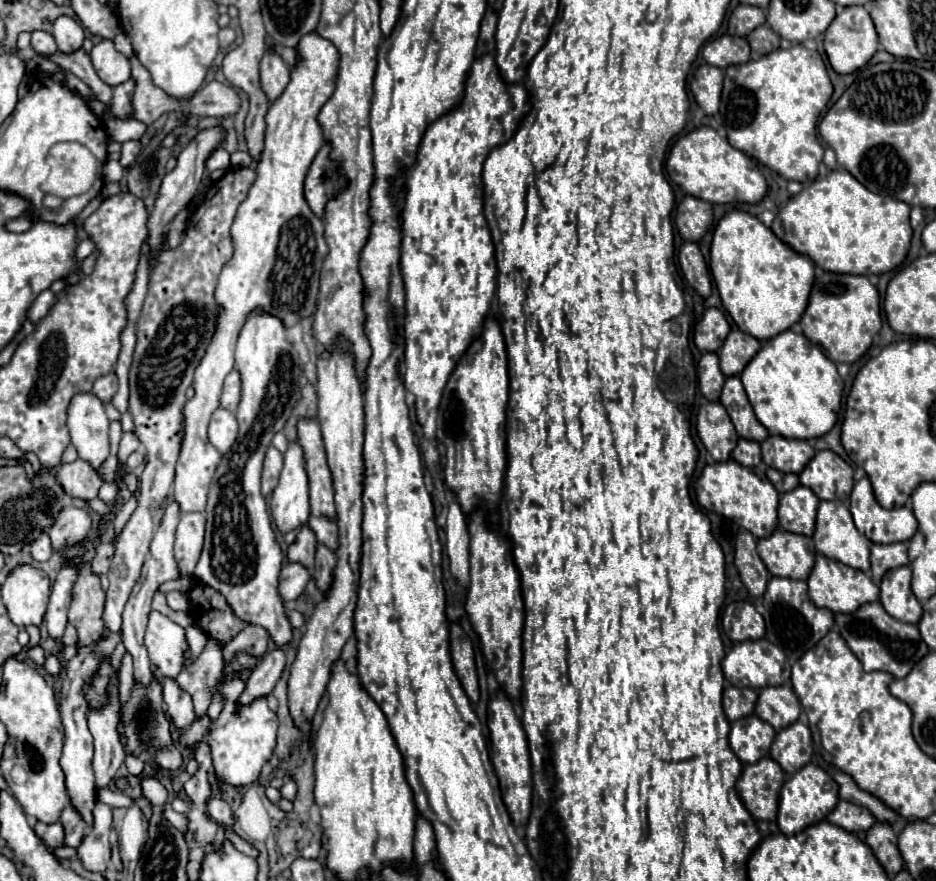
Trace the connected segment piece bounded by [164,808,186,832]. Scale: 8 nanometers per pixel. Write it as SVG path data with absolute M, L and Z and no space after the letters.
M164 808L164 818L168 818L168 822L176 828L180 828L182 832L186 830L186 818L182 814L176 814L172 808Z

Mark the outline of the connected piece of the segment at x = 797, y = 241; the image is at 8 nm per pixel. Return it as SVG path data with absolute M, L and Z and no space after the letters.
M836 168L800 194L776 214L772 232L792 246L798 254L808 256L822 270L838 274L882 274L901 267L912 238L910 206L902 200L878 196L864 188L848 170Z

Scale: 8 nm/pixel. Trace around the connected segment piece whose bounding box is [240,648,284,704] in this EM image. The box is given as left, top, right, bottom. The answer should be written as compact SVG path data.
M274 648L260 660L260 664L250 674L246 682L246 690L240 696L240 702L248 704L258 696L268 696L276 686L276 682L280 680L282 670L284 670L284 652L282 648Z

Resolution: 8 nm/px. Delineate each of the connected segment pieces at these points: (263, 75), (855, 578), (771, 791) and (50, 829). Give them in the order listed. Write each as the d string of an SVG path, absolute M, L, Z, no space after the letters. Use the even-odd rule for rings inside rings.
M266 52L260 62L260 86L270 102L280 98L284 86L288 86L288 78L290 78L290 70L282 62L282 58L278 54Z
M824 554L816 556L816 564L808 576L808 596L812 598L812 602L818 608L828 608L834 614L842 612L842 614L850 614L854 610L858 610L862 604L866 602L874 602L878 600L878 586L862 572L856 568L850 568L838 560L832 560Z
M772 758L746 764L738 780L738 796L756 820L776 820L778 792L784 784L784 770Z
M36 822L34 832L50 846L50 848L58 848L62 846L64 840L64 828L60 826L60 822L54 824L44 824L44 822Z

